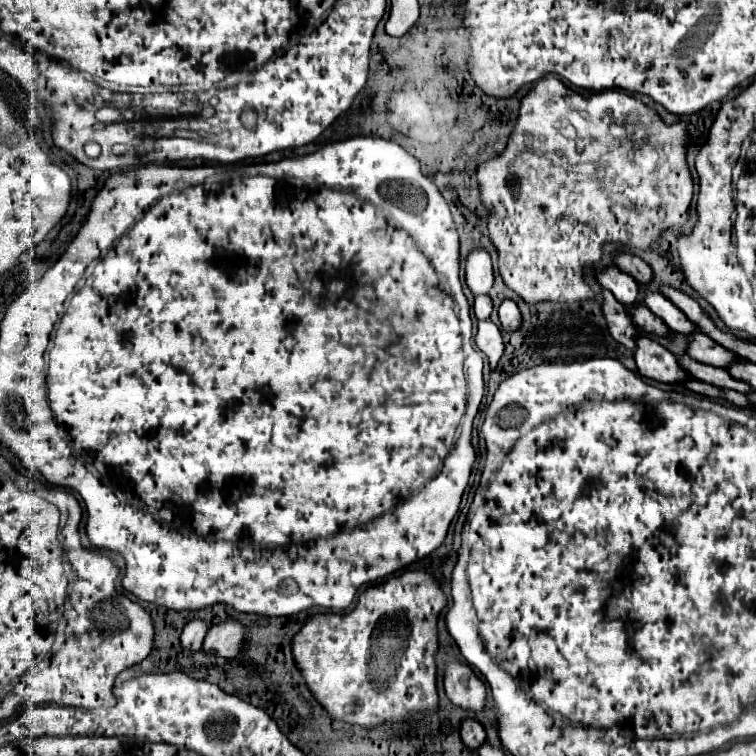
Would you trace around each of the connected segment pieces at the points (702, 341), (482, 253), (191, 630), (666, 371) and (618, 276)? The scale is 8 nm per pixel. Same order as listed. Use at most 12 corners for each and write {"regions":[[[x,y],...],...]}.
{"regions":[[[702,332],[688,334],[686,352],[694,360],[726,368],[730,350]],[[476,246],[466,260],[466,284],[472,294],[492,288],[492,258]],[[200,618],[190,620],[180,636],[188,650],[202,650],[208,626]],[[642,334],[634,340],[634,362],[642,376],[682,382],[676,356]],[[614,266],[596,272],[618,302],[638,300],[638,282]]]}

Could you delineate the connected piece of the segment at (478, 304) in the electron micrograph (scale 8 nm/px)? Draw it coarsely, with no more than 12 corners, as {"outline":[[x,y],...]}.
{"outline":[[476,296],[474,314],[486,320],[492,312],[490,296]]}

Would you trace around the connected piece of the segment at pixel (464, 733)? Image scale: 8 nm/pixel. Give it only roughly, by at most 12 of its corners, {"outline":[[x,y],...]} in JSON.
{"outline":[[476,718],[460,722],[460,736],[470,750],[486,740]]}

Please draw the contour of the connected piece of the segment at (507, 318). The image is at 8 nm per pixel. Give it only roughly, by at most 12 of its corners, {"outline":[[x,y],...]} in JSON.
{"outline":[[512,298],[498,308],[504,330],[520,328],[520,308]]}

